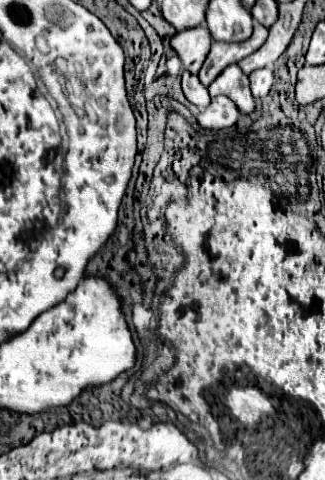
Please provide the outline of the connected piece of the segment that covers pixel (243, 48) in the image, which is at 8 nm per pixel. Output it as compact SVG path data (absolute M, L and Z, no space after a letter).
M254 25L254 33L250 39L242 41L242 43L214 43L200 73L198 79L204 87L208 87L212 83L212 79L216 79L228 65L238 63L240 59L248 57L250 53L254 53L256 49L262 47L262 43L266 41L268 31L262 25Z

